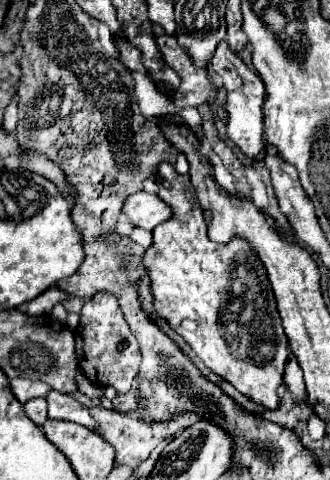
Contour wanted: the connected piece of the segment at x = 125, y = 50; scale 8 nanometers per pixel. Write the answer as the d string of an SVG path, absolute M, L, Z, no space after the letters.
M120 38L118 40L118 50L120 50L120 62L126 66L126 68L134 68L142 74L146 74L144 66L142 66L142 60L140 60L140 50L134 48L128 40Z

